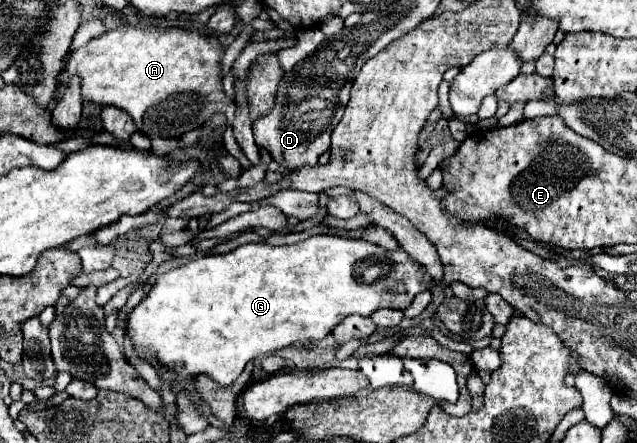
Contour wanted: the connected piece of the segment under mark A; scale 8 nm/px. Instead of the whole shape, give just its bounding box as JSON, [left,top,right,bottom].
[54,26,234,138]

